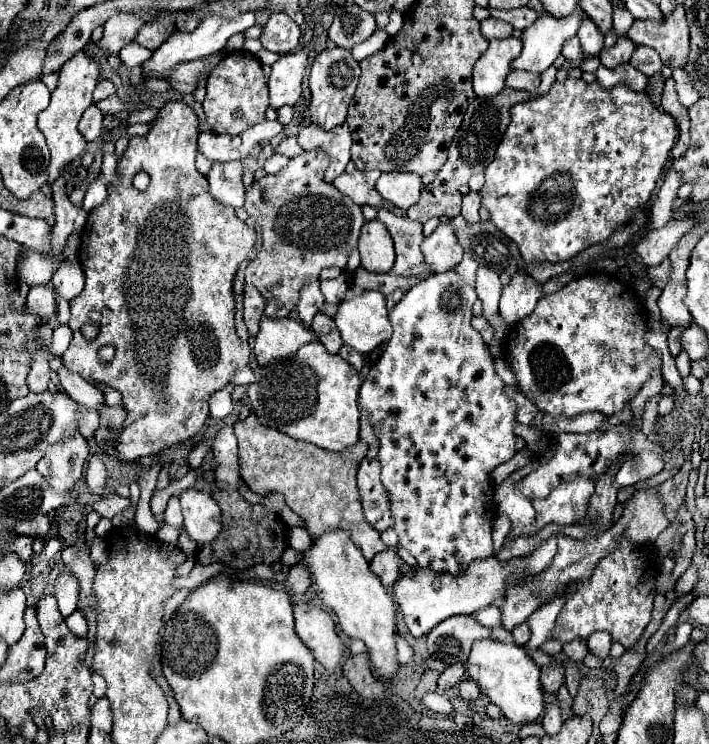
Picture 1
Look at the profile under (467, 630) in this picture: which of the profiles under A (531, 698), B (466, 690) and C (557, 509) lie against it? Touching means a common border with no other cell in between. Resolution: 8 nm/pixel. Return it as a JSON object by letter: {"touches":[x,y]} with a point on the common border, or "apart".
{"A":{"touches":[471,646]},"B":"apart","C":"apart"}

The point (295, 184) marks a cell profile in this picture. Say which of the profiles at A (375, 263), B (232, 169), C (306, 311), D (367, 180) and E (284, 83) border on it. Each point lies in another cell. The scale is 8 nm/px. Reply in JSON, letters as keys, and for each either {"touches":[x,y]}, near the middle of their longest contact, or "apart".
{"A":{"touches":[358,235]},"B":{"touches":[243,196]},"C":{"touches":[303,288]},"D":{"touches":[345,194]},"E":"apart"}

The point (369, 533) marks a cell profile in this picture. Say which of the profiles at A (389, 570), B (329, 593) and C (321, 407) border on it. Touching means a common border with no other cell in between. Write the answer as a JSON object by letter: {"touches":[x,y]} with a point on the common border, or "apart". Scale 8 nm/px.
{"A":{"touches":[378,552]},"B":{"touches":[351,539]},"C":{"touches":[299,438]}}

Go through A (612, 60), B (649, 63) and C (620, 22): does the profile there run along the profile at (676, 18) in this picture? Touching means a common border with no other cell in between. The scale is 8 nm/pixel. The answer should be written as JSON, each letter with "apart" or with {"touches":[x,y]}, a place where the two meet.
{"A":{"touches":[630,40]},"B":{"touches":[653,48]},"C":{"touches":[629,27]}}

